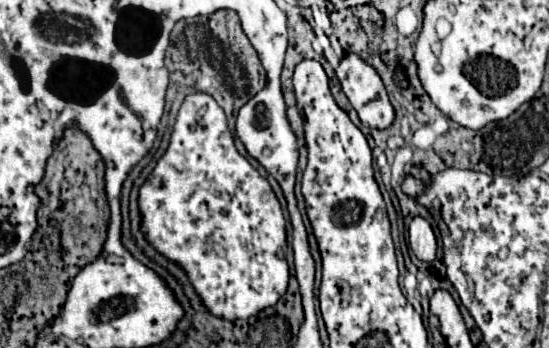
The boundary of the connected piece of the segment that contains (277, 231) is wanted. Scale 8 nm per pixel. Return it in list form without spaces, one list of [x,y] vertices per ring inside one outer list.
[[[196,92],[182,102],[170,146],[140,188],[138,204],[148,242],[186,270],[214,316],[248,319],[284,296],[290,273],[280,202],[268,180],[238,154],[226,114],[210,94]]]

